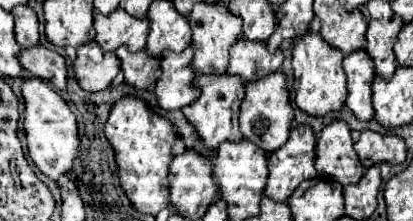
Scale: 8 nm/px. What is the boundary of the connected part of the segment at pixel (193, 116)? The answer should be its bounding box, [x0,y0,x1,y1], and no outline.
[183,74,245,148]

